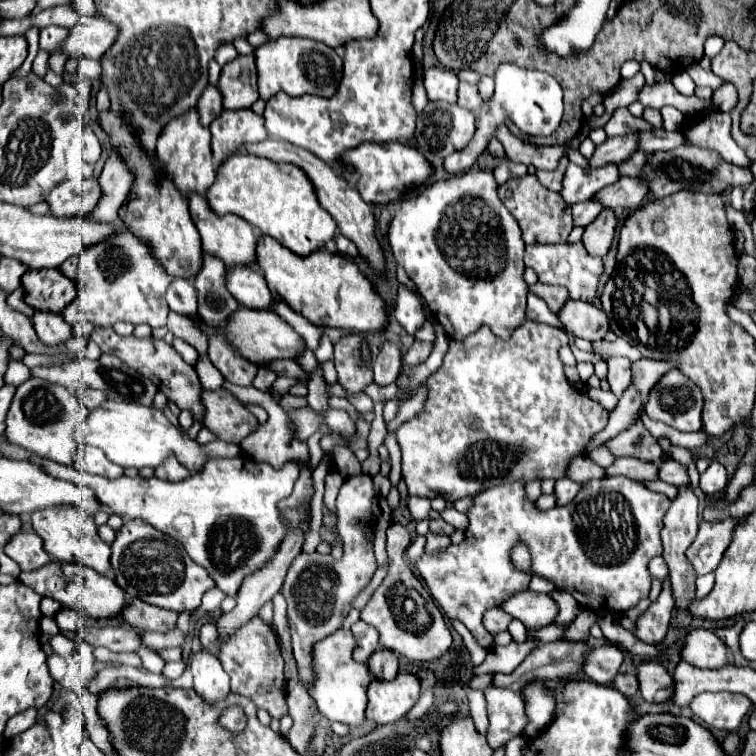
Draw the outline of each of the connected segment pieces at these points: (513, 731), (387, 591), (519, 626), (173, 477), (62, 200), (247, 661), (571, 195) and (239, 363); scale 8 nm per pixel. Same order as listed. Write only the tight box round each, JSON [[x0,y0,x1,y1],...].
[[484,685,528,749],[360,523,452,661],[508,619,528,643],[154,459,190,481],[48,177,102,217],[218,615,286,717],[560,163,620,205],[208,339,258,385]]

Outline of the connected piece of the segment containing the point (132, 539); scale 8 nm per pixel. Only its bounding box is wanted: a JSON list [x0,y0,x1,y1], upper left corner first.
[110,519,214,613]

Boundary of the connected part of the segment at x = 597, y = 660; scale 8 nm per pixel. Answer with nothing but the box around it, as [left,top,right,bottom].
[582,647,624,683]

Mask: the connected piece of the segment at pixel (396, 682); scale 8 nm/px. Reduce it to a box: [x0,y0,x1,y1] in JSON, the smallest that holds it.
[366,671,420,725]

